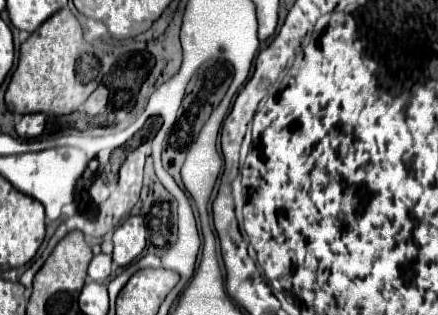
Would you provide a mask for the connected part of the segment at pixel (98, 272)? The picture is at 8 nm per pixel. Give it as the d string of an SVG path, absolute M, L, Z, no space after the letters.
M106 254L94 256L88 266L88 278L94 282L106 282L110 276L112 276L112 258Z

